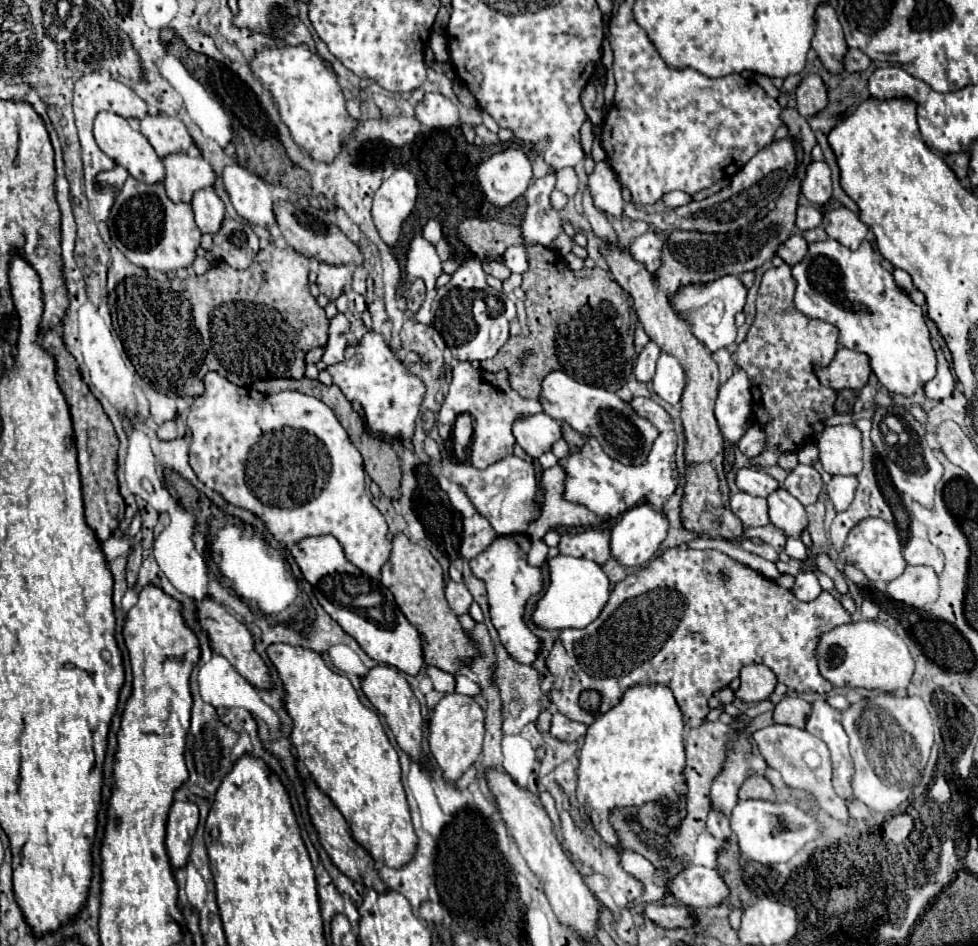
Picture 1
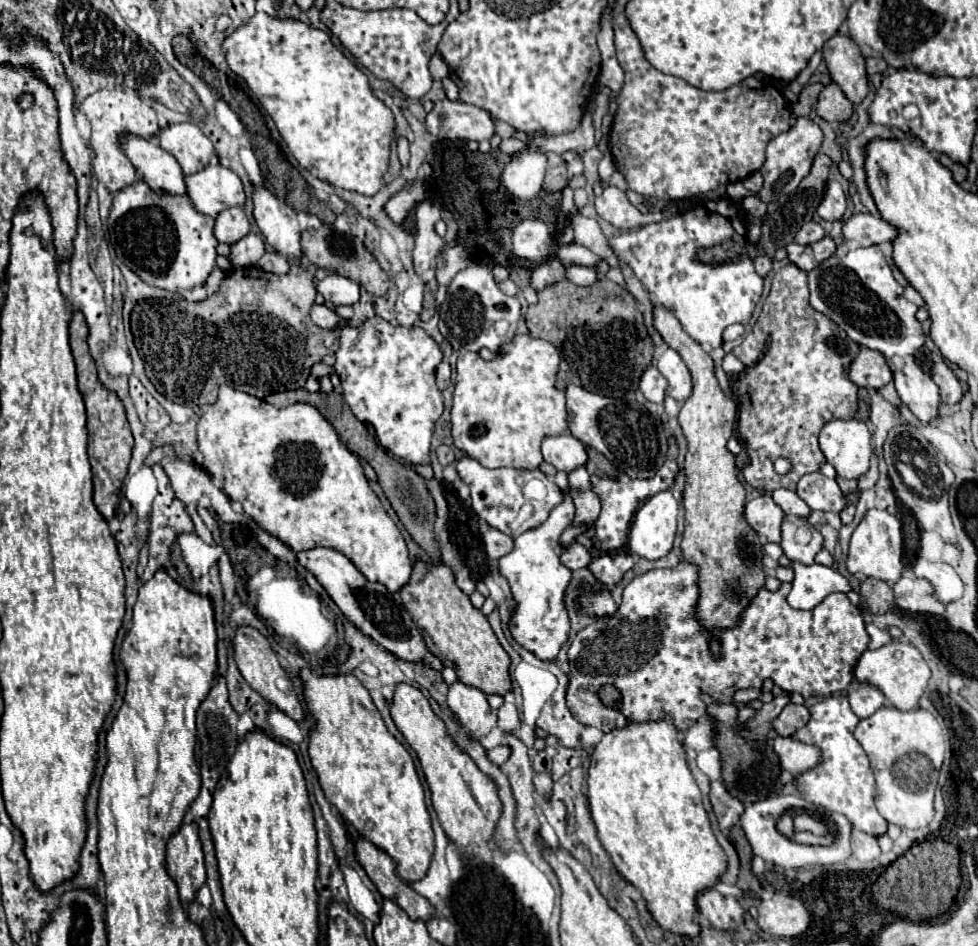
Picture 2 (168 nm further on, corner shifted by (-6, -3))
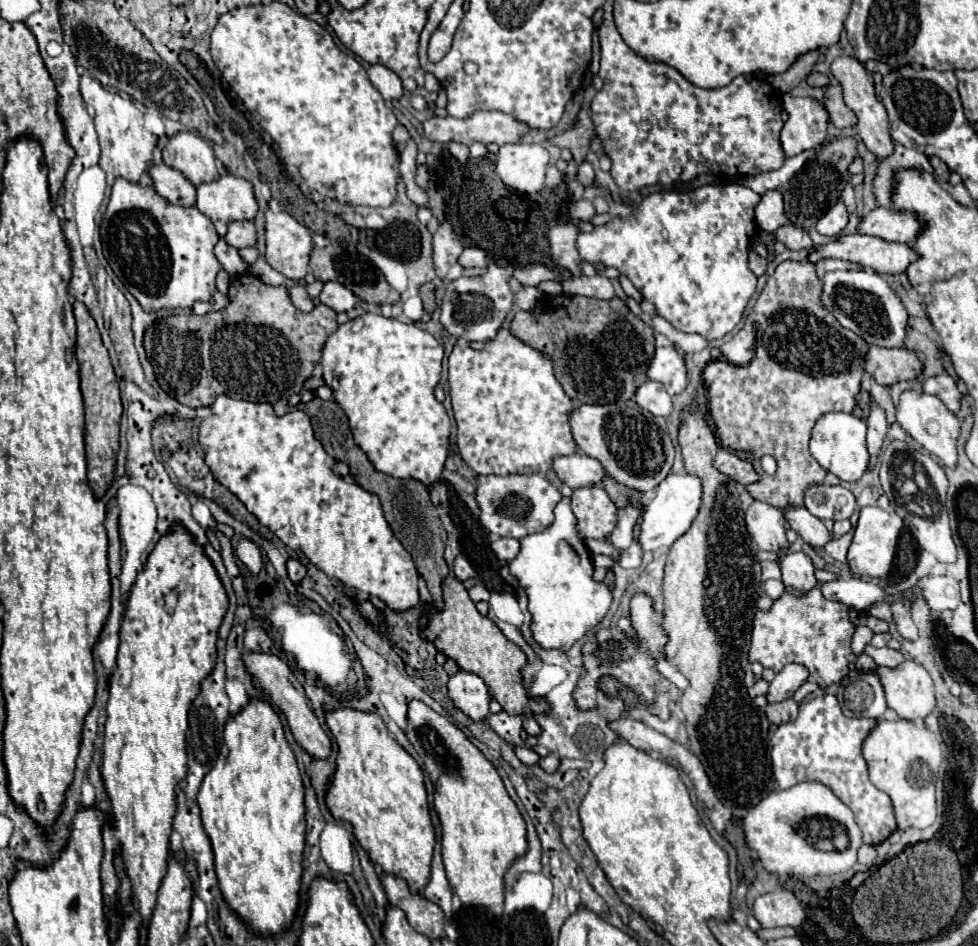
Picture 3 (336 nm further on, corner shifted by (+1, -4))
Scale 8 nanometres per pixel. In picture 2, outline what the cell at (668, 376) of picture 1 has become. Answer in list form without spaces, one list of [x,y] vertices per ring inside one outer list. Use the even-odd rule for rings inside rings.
[[[667,349],[655,365],[667,379],[667,395],[677,403],[685,403],[691,395],[691,375],[679,353],[675,349]]]

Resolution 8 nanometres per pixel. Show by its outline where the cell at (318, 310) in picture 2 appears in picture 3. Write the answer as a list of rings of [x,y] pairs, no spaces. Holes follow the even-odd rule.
[[[292,284],[288,288],[288,294],[290,294],[290,300],[292,300],[292,304],[296,308],[300,308],[302,312],[310,312],[312,310],[312,300],[308,298],[304,284]]]

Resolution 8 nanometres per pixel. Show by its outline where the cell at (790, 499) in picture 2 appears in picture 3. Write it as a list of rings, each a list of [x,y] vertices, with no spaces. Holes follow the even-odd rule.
[[[788,506],[784,510],[788,522],[790,522],[790,528],[798,532],[798,536],[808,542],[810,546],[814,548],[824,548],[824,544],[832,538],[832,534],[826,530],[824,522],[816,516],[812,516],[806,508],[792,508]]]

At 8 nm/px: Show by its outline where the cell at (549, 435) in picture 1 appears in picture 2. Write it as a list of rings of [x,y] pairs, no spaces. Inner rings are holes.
[[[571,433],[545,437],[541,441],[541,453],[547,463],[567,473],[579,465],[585,465],[587,461],[585,445],[579,439],[575,439]]]

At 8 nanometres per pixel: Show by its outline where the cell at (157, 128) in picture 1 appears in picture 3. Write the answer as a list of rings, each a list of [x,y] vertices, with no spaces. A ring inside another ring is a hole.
[[[192,132],[172,136],[162,148],[162,158],[170,168],[182,172],[194,186],[214,182],[218,178],[212,146]]]

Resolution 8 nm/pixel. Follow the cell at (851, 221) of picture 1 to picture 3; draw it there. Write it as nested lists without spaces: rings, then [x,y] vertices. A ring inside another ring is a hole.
[[[876,208],[860,222],[860,234],[878,236],[888,242],[912,242],[922,232],[922,222],[914,212],[894,210],[894,208]]]

